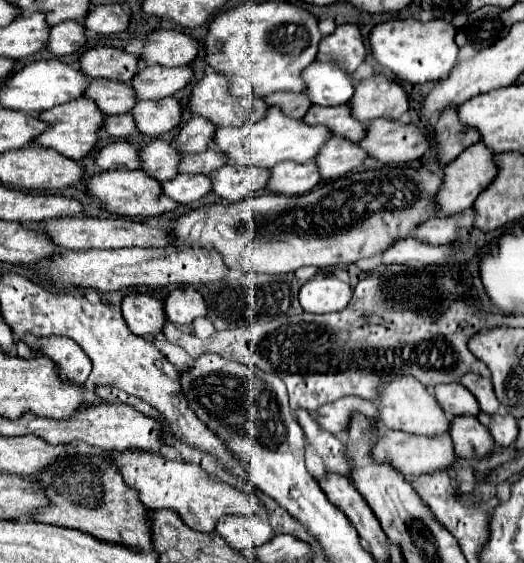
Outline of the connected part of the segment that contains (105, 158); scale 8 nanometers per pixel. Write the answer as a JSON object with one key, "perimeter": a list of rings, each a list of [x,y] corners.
{"perimeter":[[[117,141],[117,143],[109,143],[109,145],[101,147],[95,157],[95,165],[105,171],[109,171],[109,169],[111,171],[113,169],[141,169],[139,151],[133,149],[127,141]]]}

